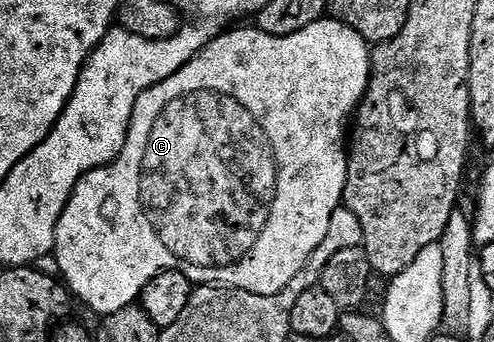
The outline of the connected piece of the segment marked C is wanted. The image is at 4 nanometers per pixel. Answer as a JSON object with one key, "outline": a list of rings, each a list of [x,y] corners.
{"outline":[[[333,18],[317,20],[312,22],[312,26],[300,30],[300,34],[288,34],[287,36],[264,34],[257,26],[250,26],[250,28],[238,27],[242,26],[231,27],[223,32],[222,35],[217,36],[211,44],[207,44],[203,52],[197,53],[191,60],[187,60],[186,65],[176,74],[166,77],[165,80],[158,84],[153,84],[148,90],[144,90],[144,94],[140,94],[140,98],[134,107],[128,138],[124,142],[124,150],[111,164],[107,164],[105,168],[97,168],[89,172],[84,178],[80,178],[72,198],[68,198],[68,206],[64,206],[64,214],[60,214],[60,222],[56,226],[56,242],[54,243],[52,260],[58,263],[59,270],[57,269],[57,271],[60,273],[66,287],[70,289],[73,299],[75,301],[83,300],[98,315],[98,318],[105,318],[116,314],[116,310],[124,310],[131,307],[141,297],[144,286],[148,286],[148,282],[152,282],[152,278],[156,278],[156,274],[167,272],[168,270],[183,272],[191,282],[198,286],[239,288],[245,292],[260,294],[261,296],[280,294],[289,286],[292,278],[296,278],[296,274],[300,274],[300,270],[306,268],[306,263],[312,258],[316,246],[320,246],[320,242],[324,242],[324,234],[328,234],[328,222],[332,222],[332,214],[336,209],[343,207],[342,195],[344,194],[344,186],[348,178],[348,162],[346,161],[348,148],[344,141],[347,139],[348,129],[352,124],[352,117],[357,113],[359,104],[366,99],[366,91],[370,85],[371,45],[367,44],[364,38],[360,38],[360,34],[356,34],[356,30],[352,30],[352,26],[344,26],[344,22]]]}

